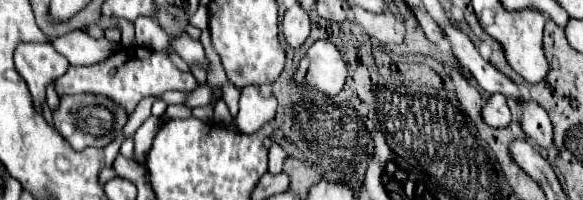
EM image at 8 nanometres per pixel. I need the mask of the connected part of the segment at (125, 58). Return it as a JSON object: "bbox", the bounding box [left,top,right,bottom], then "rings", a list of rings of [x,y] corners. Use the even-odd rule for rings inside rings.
{"bbox":[55,47,199,115],"rings":[[[135,47],[135,51],[119,49],[107,59],[95,65],[75,67],[71,65],[63,77],[55,81],[55,91],[59,97],[63,95],[103,95],[123,107],[127,115],[131,115],[137,103],[145,97],[159,97],[165,91],[193,91],[199,87],[199,81],[193,79],[189,71],[181,71],[171,61],[167,51],[151,51],[147,47]]]}

